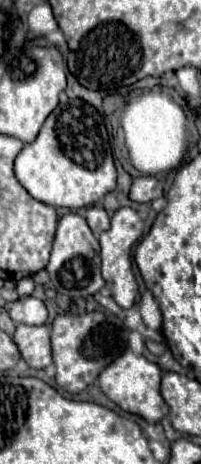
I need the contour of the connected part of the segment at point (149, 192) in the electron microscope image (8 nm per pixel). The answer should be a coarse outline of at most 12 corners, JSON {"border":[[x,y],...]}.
{"border":[[155,176],[133,178],[129,198],[153,202],[163,196]]}

